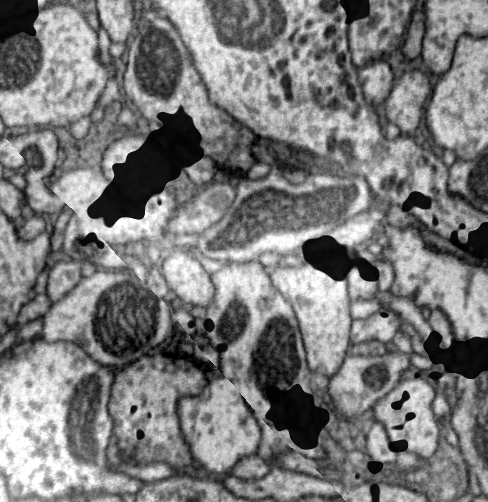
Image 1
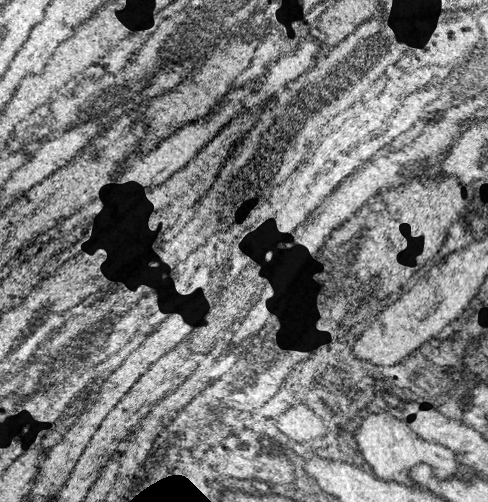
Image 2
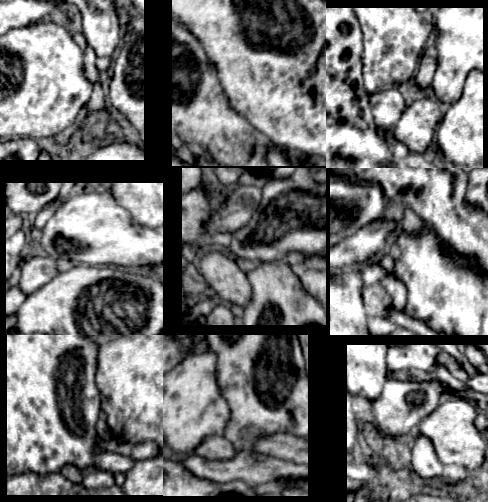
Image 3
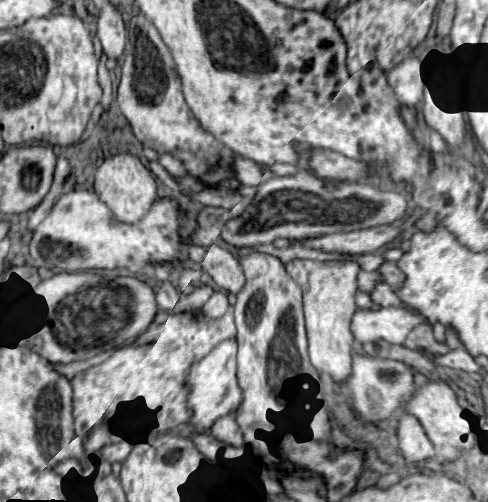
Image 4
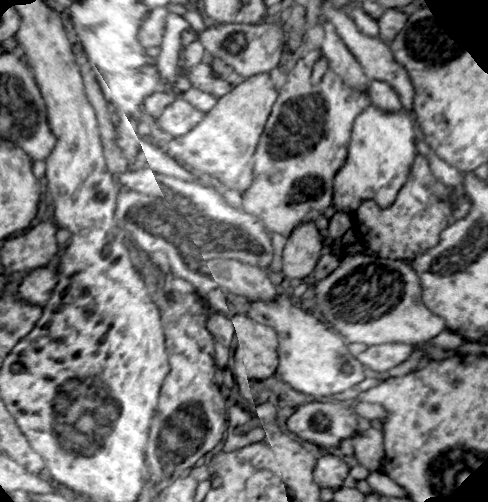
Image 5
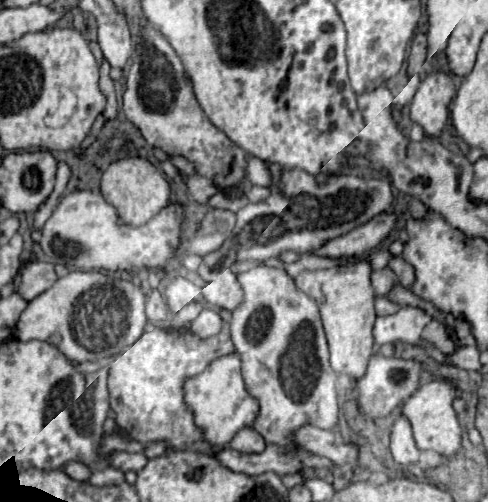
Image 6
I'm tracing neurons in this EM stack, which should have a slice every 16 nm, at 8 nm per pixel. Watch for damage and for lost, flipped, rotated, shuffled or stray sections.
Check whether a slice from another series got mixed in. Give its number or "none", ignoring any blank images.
2

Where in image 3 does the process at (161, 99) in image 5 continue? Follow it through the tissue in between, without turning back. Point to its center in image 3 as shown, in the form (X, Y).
(399, 292)

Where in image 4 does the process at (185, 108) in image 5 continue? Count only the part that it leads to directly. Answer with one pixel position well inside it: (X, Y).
(368, 281)

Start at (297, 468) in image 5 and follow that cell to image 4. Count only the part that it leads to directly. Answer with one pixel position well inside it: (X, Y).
(45, 80)

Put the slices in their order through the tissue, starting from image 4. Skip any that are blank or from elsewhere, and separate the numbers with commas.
4, 6, 3, 1, 5

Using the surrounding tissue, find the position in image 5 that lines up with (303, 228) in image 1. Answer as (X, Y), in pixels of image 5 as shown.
(180, 194)

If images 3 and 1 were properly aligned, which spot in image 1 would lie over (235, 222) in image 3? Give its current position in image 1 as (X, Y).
(205, 222)

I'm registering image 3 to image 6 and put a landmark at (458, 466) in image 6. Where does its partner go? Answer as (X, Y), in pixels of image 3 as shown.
(481, 479)

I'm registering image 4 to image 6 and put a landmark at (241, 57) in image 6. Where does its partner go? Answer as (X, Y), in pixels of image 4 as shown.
(232, 65)

